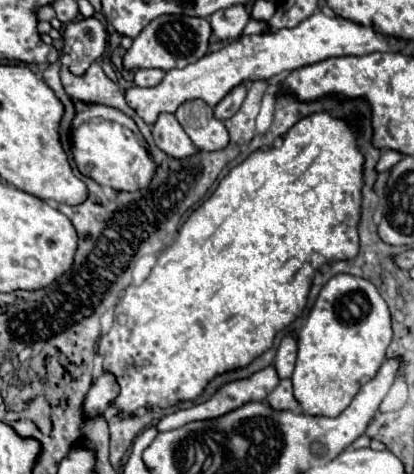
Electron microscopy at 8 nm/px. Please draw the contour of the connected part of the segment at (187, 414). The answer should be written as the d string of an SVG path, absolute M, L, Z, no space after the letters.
M269 365L261 371L255 371L251 377L247 379L239 379L239 381L229 381L225 385L221 385L203 405L193 405L189 409L179 409L171 415L165 415L159 423L157 423L157 429L159 431L169 431L169 429L177 429L177 427L183 427L185 423L191 423L191 421L199 421L199 419L213 419L213 417L219 417L219 415L225 415L227 411L233 411L235 407L241 407L243 403L249 403L249 401L265 401L267 395L279 385L279 375L277 375L277 369L275 365Z

